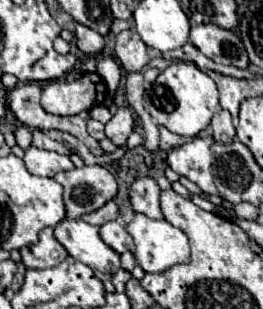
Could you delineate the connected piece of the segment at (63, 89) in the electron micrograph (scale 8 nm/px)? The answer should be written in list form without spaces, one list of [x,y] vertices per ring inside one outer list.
[[[83,74],[73,82],[67,80],[49,82],[43,88],[41,106],[49,114],[73,116],[83,110],[91,110],[93,104],[103,104],[105,96],[107,96],[107,88],[101,76],[95,74],[93,80],[89,74]]]

